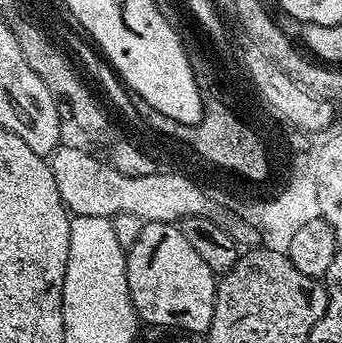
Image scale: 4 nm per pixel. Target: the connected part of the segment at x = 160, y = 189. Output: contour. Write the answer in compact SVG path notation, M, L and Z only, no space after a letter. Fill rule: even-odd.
M60 145L51 152L49 156L53 181L57 181L57 193L61 193L61 201L67 206L68 212L72 216L84 215L85 217L105 217L111 219L112 216L121 213L133 213L134 216L141 217L144 223L174 223L178 224L184 219L192 217L215 217L221 211L220 205L208 202L208 198L196 191L191 183L184 182L180 173L174 170L156 170L153 175L145 177L129 177L121 173L117 168L111 166L110 162L98 159L95 155L90 155L87 151L82 151L79 147L66 147Z

